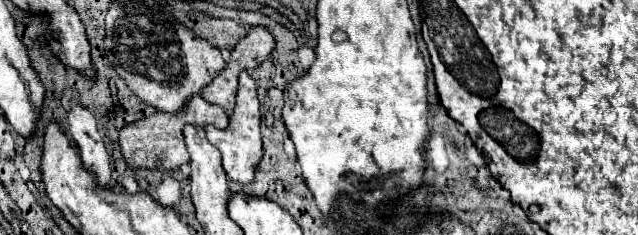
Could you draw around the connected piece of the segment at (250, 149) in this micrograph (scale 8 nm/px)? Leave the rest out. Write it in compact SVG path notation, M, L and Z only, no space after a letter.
M240 72L238 76L238 94L236 106L230 112L230 124L224 130L206 126L206 138L222 152L222 164L230 180L236 182L252 182L254 180L254 166L262 158L262 136L260 136L260 102L256 98L256 84L248 72Z

